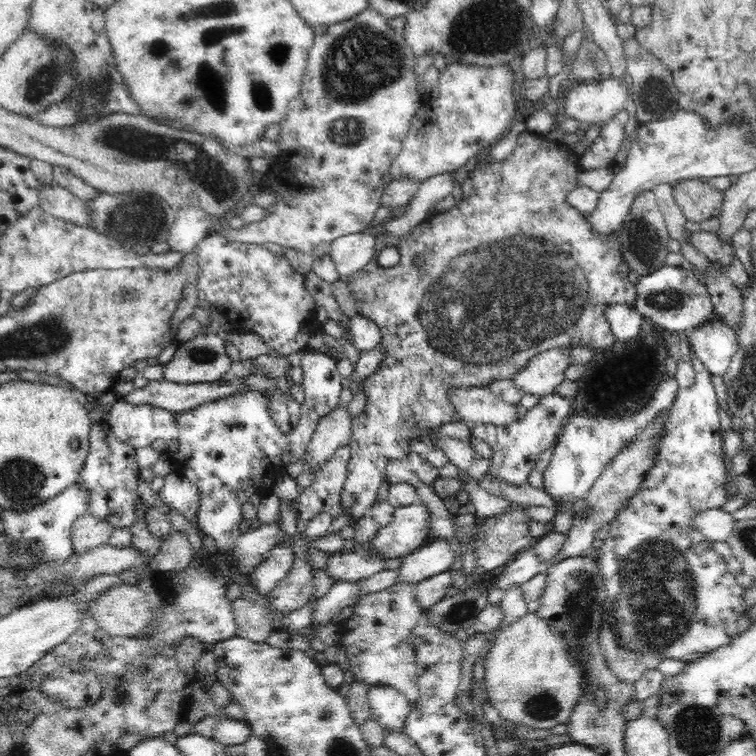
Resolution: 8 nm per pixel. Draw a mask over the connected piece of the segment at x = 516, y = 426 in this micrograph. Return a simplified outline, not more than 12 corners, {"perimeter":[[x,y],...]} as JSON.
{"perimeter":[[556,393],[510,424],[476,424],[487,474],[521,487],[572,408]]}

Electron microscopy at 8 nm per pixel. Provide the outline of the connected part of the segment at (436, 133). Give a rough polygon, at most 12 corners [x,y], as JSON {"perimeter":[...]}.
{"perimeter":[[458,61],[420,100],[392,179],[469,167],[510,124],[508,63]]}

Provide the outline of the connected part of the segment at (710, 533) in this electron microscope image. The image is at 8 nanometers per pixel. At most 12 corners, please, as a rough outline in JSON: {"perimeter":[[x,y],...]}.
{"perimeter":[[716,508],[695,515],[696,527],[713,543],[726,542],[736,522]]}

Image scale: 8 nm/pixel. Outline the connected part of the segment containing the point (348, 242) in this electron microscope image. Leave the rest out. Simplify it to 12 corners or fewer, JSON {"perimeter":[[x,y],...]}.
{"perimeter":[[373,232],[338,238],[330,257],[339,276],[365,268],[374,258]]}

